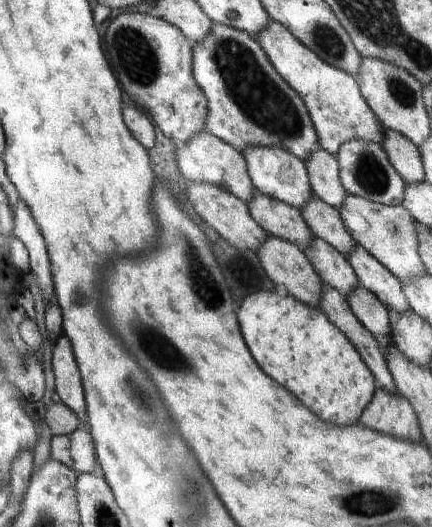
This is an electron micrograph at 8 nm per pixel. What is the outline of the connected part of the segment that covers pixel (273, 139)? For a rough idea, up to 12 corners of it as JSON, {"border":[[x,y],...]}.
{"border":[[254,37],[193,49],[207,132],[239,152],[319,147],[302,96]]}

